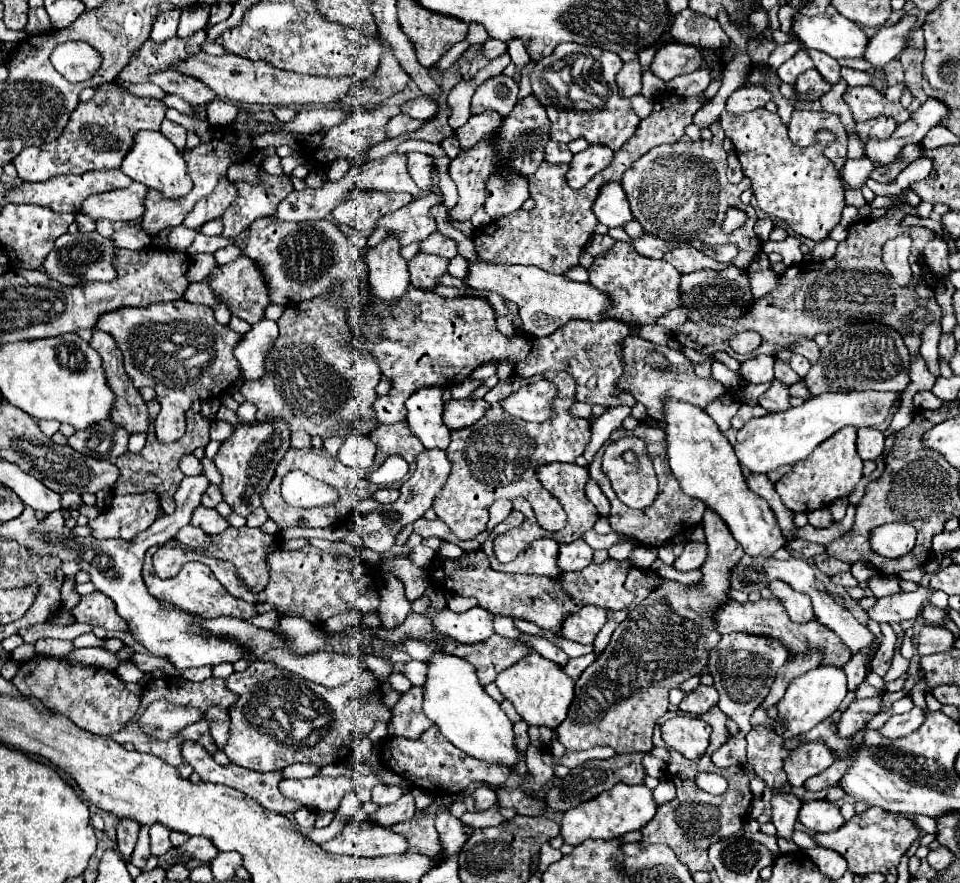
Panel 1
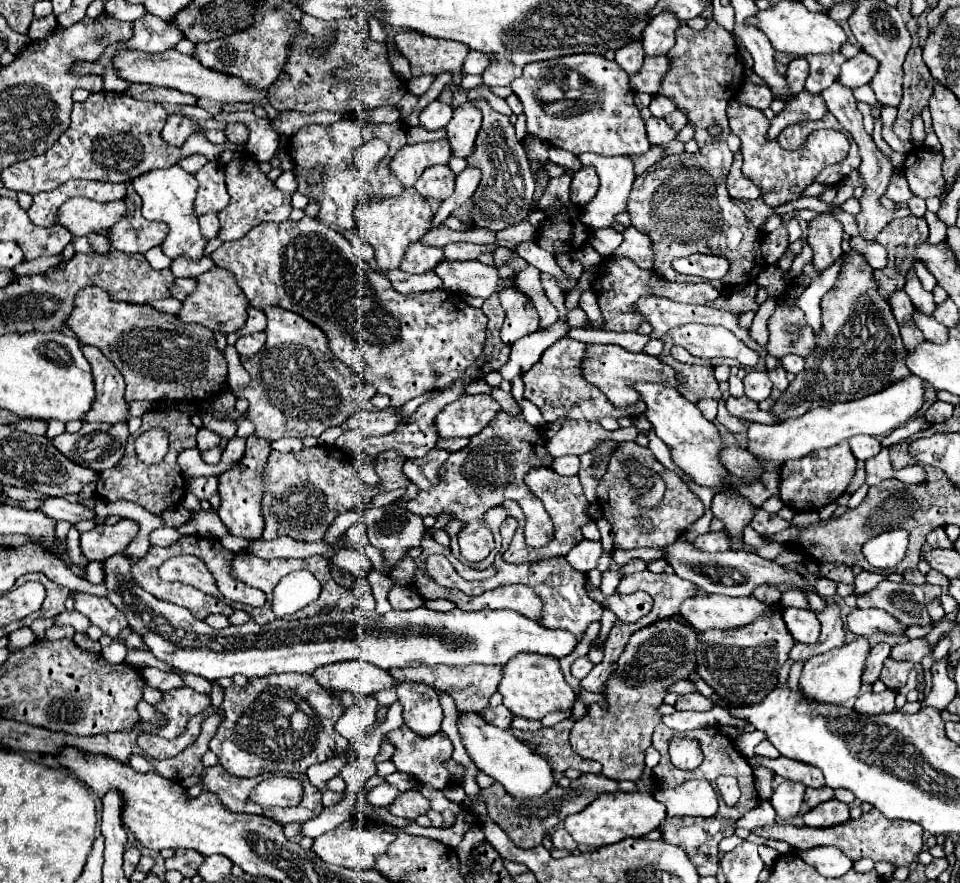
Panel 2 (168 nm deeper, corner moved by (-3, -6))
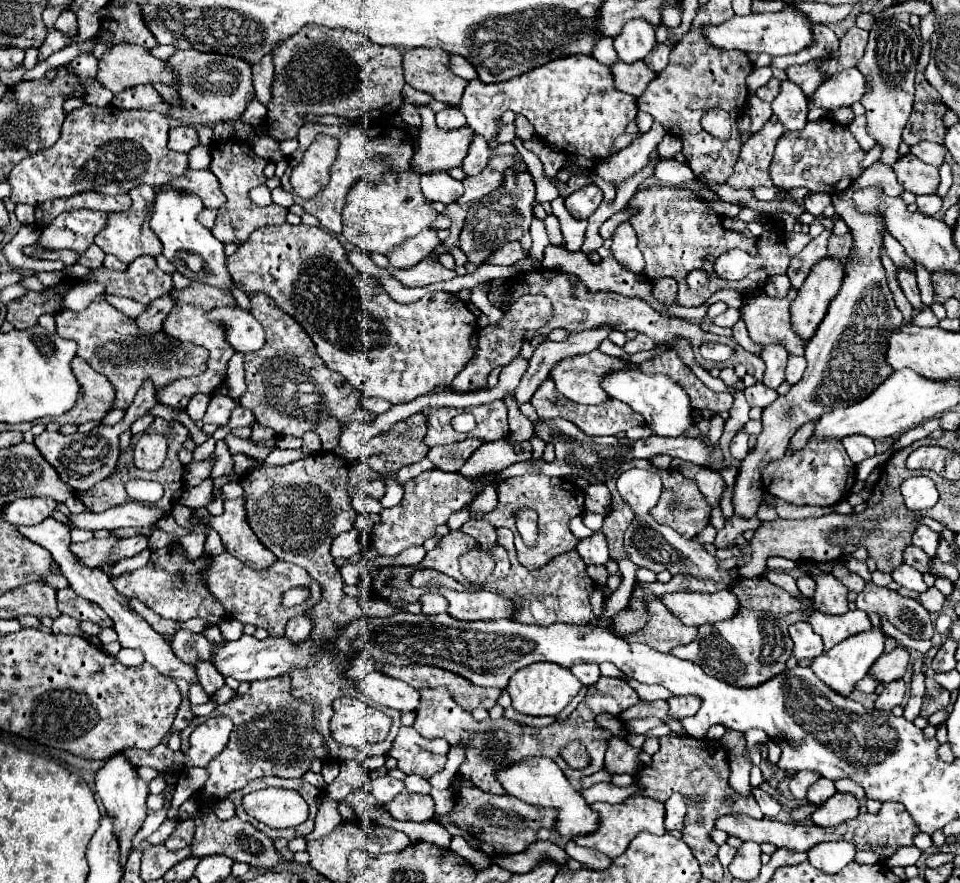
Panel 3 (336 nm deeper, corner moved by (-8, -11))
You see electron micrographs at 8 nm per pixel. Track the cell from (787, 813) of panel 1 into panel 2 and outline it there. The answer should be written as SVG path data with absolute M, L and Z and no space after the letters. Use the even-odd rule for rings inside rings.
M782 781L778 785L778 789L774 791L770 803L776 809L776 813L782 819L790 819L794 815L798 815L800 805L802 805L802 797L804 797L806 785L798 783L798 781Z

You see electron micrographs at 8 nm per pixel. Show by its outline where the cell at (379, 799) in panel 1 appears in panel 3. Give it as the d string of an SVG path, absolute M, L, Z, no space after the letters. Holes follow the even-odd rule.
M389 776L371 780L373 796L375 796L377 802L381 802L381 804L389 804L389 800L393 800L403 788L405 788L405 784L403 784L401 780L393 780L393 778L389 778Z

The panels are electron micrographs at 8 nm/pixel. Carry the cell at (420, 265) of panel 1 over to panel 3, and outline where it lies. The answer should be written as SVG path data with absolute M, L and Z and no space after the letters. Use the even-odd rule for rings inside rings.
M429 230L429 232L421 232L419 236L405 240L405 244L401 244L401 248L393 250L387 258L393 268L405 270L405 268L413 268L415 264L425 260L437 246L441 246L441 240L437 238L437 232Z

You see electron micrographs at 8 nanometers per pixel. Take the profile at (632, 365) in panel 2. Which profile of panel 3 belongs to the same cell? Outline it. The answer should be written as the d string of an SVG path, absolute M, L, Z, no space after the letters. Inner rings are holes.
M593 350L589 354L579 354L579 356L571 356L565 358L561 362L557 362L553 366L553 372L549 376L553 376L555 380L555 388L567 396L569 400L577 402L577 404L603 404L605 400L609 400L609 394L601 388L601 380L605 374L609 372L617 372L617 368L637 368L635 364L625 362L623 358L615 358L615 356L605 356L599 350Z

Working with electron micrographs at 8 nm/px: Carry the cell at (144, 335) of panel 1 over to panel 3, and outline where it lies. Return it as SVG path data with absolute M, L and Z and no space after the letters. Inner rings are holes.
M99 294L99 296L89 304L89 308L81 310L81 312L73 312L73 310L63 310L63 312L59 312L59 314L55 316L55 322L57 322L57 334L59 334L61 338L71 338L71 340L77 342L77 356L85 358L97 372L105 374L105 376L111 380L111 384L113 384L115 390L117 390L115 408L121 408L121 410L127 410L127 408L133 404L133 398L135 398L137 390L141 388L141 384L143 384L145 380L151 380L153 386L155 386L155 390L161 390L161 388L165 388L167 384L171 384L173 380L177 380L177 378L197 376L197 374L205 372L205 368L207 368L209 352L205 352L205 348L195 346L195 344L191 344L191 342L173 340L171 336L165 336L163 330L145 336L133 318L125 316L123 312L119 312L117 308L113 308L113 306L105 300L105 294Z

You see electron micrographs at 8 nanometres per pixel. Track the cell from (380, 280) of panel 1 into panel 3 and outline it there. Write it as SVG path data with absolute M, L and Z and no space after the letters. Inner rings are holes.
M385 174L379 182L363 178L347 194L347 204L343 208L343 236L365 252L389 254L411 236L417 236L423 230L433 230L431 224L437 216L439 214L431 208L419 188L419 174Z

